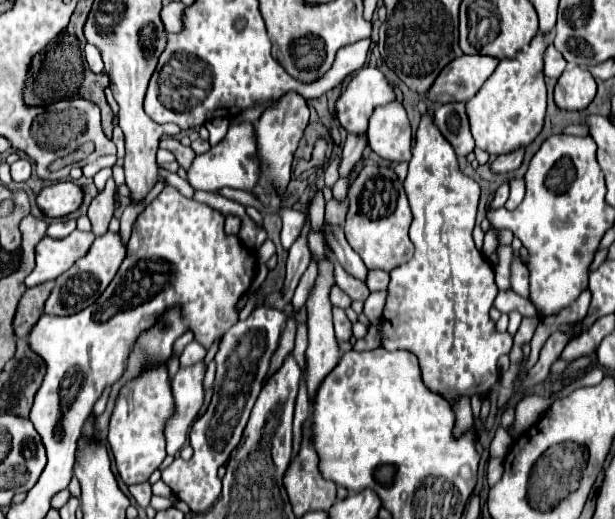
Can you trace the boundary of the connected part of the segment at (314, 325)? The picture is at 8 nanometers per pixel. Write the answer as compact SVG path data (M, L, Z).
M309 231L309 247L311 247L311 253L319 259L319 275L317 275L317 281L315 281L315 287L309 295L309 301L307 301L307 313L309 313L309 319L307 319L307 327L309 327L309 347L307 347L307 373L305 373L305 381L307 381L307 389L309 389L309 395L313 397L317 387L321 385L321 381L325 379L325 375L337 365L339 361L339 345L337 345L337 339L335 339L335 333L333 333L333 319L331 319L331 301L329 301L329 289L331 285L335 283L333 281L333 265L325 259L325 247L327 247L327 241L323 237L323 233L313 233Z

